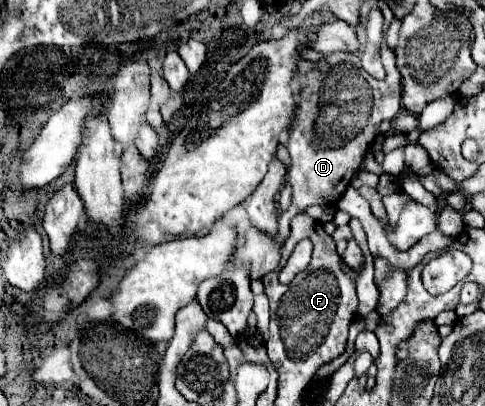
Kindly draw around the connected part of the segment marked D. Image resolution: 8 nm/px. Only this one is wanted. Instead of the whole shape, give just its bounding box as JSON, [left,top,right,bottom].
[235,43,401,279]

